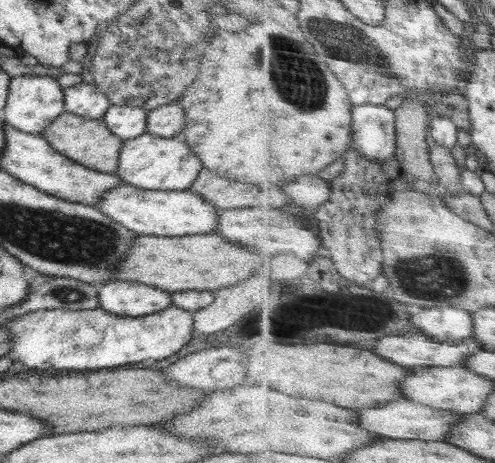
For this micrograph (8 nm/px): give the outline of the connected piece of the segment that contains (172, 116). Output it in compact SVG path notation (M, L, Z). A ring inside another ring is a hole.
M178 102L158 106L146 114L147 133L163 138L178 137L185 126L185 111Z

